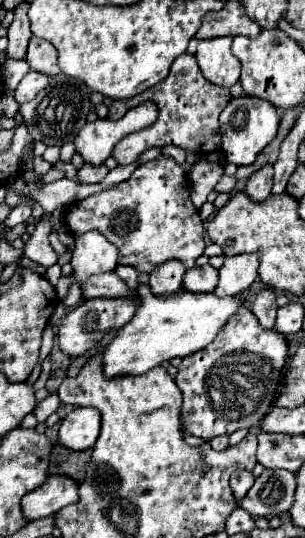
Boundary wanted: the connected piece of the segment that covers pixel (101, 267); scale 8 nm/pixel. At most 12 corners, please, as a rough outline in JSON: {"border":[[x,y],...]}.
{"border":[[92,230],[76,238],[76,280],[114,272],[118,250]]}

